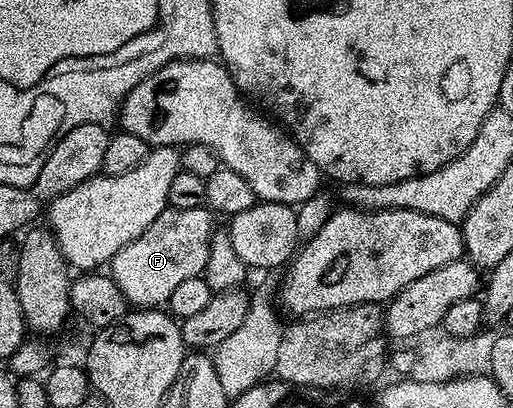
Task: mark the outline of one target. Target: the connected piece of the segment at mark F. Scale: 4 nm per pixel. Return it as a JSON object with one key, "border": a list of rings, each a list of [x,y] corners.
{"border":[[[207,206],[198,209],[168,207],[143,233],[134,237],[134,241],[114,253],[110,276],[133,308],[163,308],[181,281],[204,274],[214,230],[212,219],[213,212]]]}

